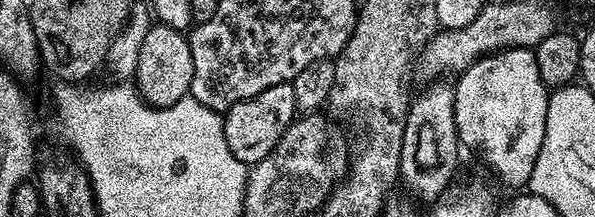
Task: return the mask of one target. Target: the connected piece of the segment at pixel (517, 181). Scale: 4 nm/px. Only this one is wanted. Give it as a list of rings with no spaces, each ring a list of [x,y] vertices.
[[[529,47],[495,51],[461,72],[459,79],[454,87],[459,142],[482,154],[501,181],[514,188],[512,190],[525,188],[543,144],[550,92],[540,77],[535,52]]]

